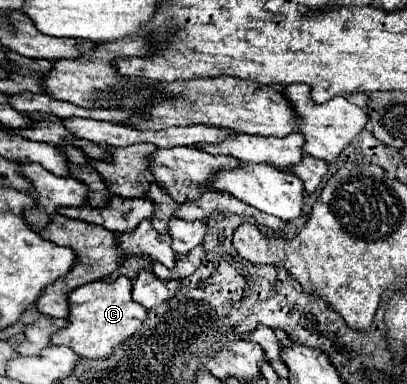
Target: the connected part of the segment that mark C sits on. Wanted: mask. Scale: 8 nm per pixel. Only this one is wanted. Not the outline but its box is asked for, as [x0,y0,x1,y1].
[50,276,146,358]

